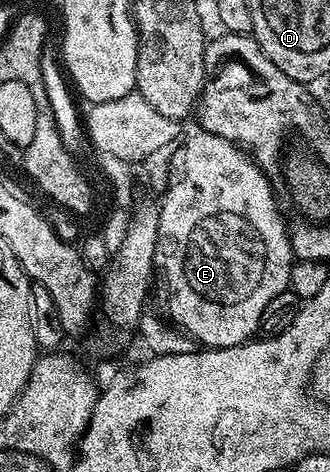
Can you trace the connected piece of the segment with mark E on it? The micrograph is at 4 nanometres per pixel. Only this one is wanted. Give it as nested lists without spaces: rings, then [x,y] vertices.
[[[230,145],[219,147],[221,148],[218,149],[217,153],[185,154],[186,150],[181,147],[174,152],[169,185],[159,201],[159,235],[155,239],[155,259],[153,260],[155,293],[157,289],[157,301],[161,304],[162,309],[160,312],[162,314],[169,313],[168,320],[177,329],[192,338],[198,346],[206,349],[235,347],[250,340],[259,330],[260,316],[263,315],[263,309],[267,303],[270,303],[275,295],[289,289],[289,276],[295,260],[293,248],[289,242],[286,218],[277,207],[277,198],[273,196],[273,188],[269,186],[269,181],[265,178],[265,173],[260,165],[244,149]]]

